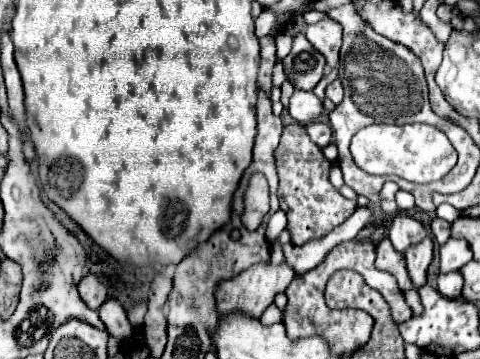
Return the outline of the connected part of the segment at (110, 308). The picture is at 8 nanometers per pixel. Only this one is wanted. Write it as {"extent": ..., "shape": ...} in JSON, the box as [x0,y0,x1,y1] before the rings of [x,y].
{"extent":[98,299,132,341],"shape":[[[106,299],[102,303],[102,307],[98,309],[100,319],[106,325],[106,331],[116,337],[118,341],[126,341],[132,337],[132,325],[126,317],[126,311],[122,309],[122,305],[116,299]]]}

